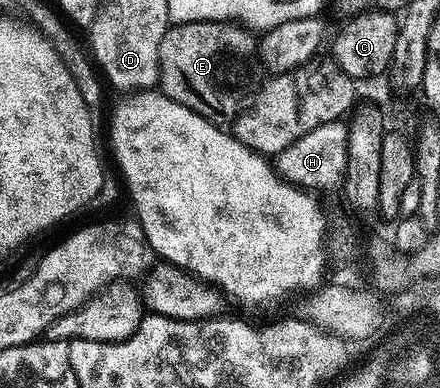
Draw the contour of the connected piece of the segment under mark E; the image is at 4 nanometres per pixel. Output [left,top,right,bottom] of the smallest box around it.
[160,23,255,124]

